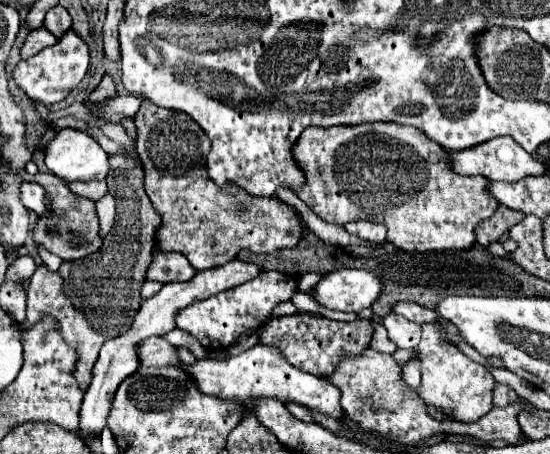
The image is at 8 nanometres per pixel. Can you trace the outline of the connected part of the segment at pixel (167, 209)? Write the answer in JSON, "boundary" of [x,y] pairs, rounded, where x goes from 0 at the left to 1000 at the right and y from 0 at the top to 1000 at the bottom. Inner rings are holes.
{"boundary":[[[262,218],[244,267],[251,280],[247,328],[265,381],[265,425],[295,478],[295,496],[284,509],[291,548],[335,557],[353,593],[364,597],[429,570],[436,548],[498,557],[542,540],[553,518],[545,474],[505,434],[465,434],[465,443],[451,443],[451,469],[429,469],[429,443],[444,425],[425,416],[425,407],[393,412],[378,390],[375,341],[382,311],[338,249],[295,240]]]}

